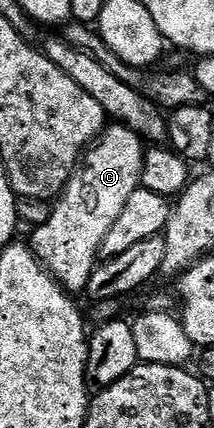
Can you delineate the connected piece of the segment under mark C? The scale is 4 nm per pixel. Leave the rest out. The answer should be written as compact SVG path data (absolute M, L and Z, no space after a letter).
M121 125L107 126L93 146L82 156L81 166L66 182L66 190L53 204L54 212L47 217L46 224L35 229L32 240L35 255L41 259L42 266L57 279L58 284L67 291L79 293L78 291L85 292L89 288L94 268L100 263L104 237L108 237L112 225L116 225L116 217L124 213L124 205L128 205L128 197L132 197L132 193L136 193L142 187L145 156L144 140L136 132Z

